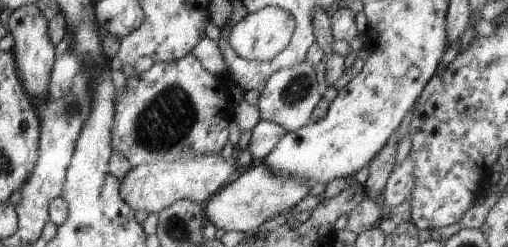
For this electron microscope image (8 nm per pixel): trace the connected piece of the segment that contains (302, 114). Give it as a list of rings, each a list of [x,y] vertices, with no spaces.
[[[299,63],[295,67],[285,67],[273,74],[260,91],[259,117],[261,121],[269,121],[275,125],[281,125],[287,133],[291,133],[312,123],[312,115],[317,103],[322,98],[322,86],[316,77],[315,66]]]

